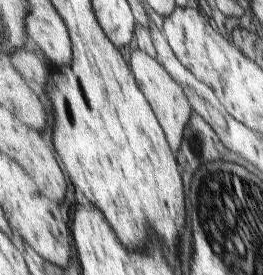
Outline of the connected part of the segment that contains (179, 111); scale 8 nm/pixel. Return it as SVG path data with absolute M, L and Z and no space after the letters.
M139 48L129 52L130 64L133 66L133 73L137 77L137 83L140 85L145 97L156 110L156 116L159 118L161 125L165 128L166 136L172 149L179 153L182 148L185 130L190 124L194 109L185 93L184 87L163 67L158 58L150 53L145 53Z

